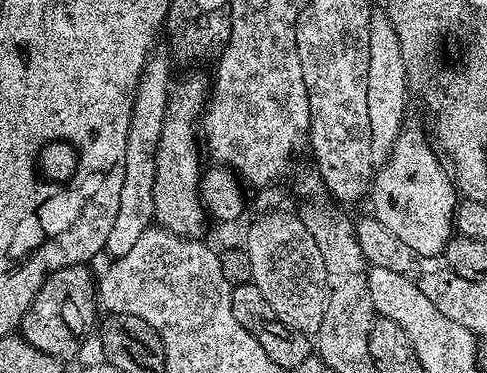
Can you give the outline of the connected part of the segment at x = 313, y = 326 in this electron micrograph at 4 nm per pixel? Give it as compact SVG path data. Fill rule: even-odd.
M267 212L251 226L247 234L245 249L251 265L251 282L259 289L261 296L269 300L269 308L277 312L279 319L293 330L300 330L308 336L318 335L323 313L327 307L327 277L325 276L325 260L321 260L321 251L317 248L317 240L305 228L302 217L296 213Z

